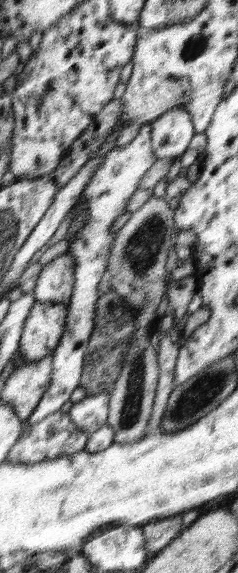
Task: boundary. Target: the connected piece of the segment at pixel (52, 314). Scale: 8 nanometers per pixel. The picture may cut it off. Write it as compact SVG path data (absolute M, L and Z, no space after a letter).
M35 301L25 320L18 351L23 361L51 356L66 332L68 307L63 304Z

